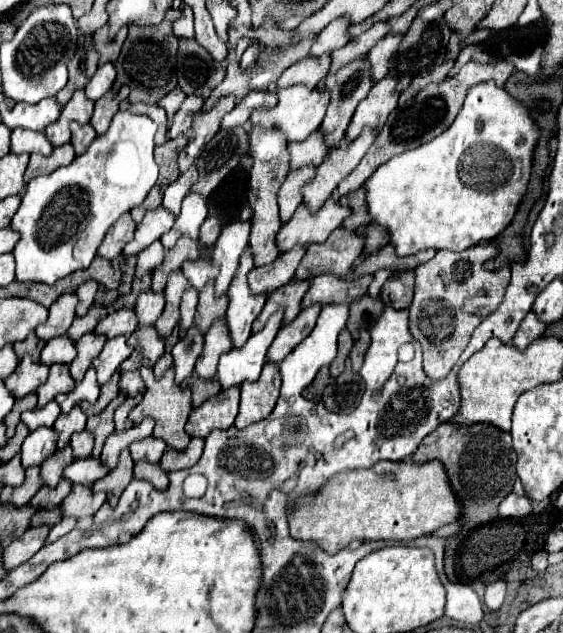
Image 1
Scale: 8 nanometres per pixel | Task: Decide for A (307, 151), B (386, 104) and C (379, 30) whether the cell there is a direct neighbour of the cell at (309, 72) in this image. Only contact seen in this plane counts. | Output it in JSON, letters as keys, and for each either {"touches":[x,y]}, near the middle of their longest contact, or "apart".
{"A":"apart","B":"apart","C":{"touches":[331,62]}}

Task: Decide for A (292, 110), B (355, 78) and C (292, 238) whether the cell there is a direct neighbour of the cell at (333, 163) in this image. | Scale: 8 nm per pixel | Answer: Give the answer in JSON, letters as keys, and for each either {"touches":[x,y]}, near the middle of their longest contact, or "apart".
{"A":"apart","B":{"touches":[335,147]},"C":{"touches":[320,207]}}

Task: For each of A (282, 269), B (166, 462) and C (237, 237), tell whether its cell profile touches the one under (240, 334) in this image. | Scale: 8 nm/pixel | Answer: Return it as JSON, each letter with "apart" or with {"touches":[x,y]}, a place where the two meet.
{"A":{"touches":[250,287]},"B":"apart","C":{"touches":[236,269]}}

